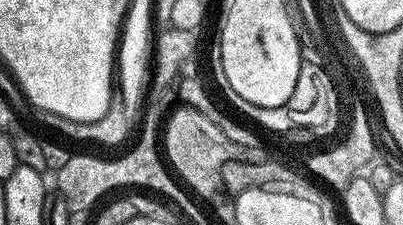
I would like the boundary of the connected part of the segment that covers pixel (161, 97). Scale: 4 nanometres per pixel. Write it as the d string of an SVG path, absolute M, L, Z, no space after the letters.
M171 26L165 29L161 33L159 31L154 40L154 61L148 101L143 113L145 116L142 138L128 152L119 153L113 160L101 160L92 152L74 154L74 172L78 172L78 178L80 178L80 206L88 202L97 205L102 200L102 196L124 186L134 186L130 188L145 190L161 197L166 194L174 194L174 190L181 186L161 156L157 136L166 116L163 111L169 99L170 80L175 77L176 68L188 62L195 55L193 46L197 37L192 31L180 30Z

